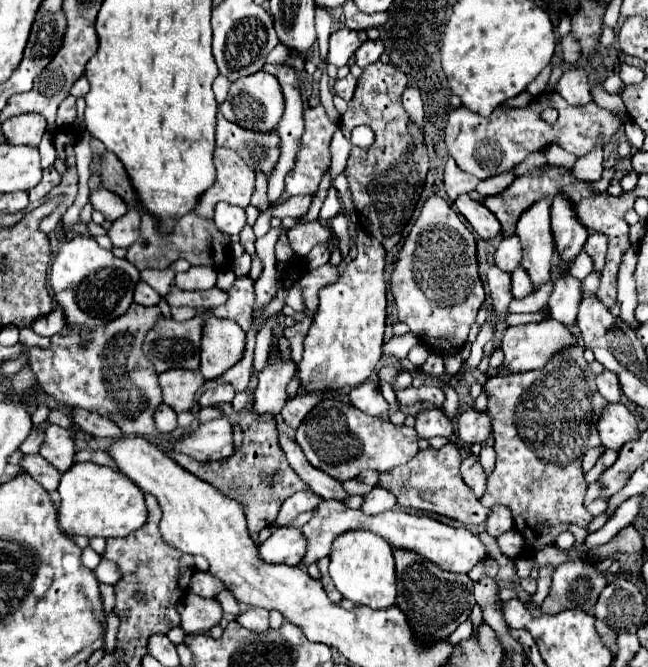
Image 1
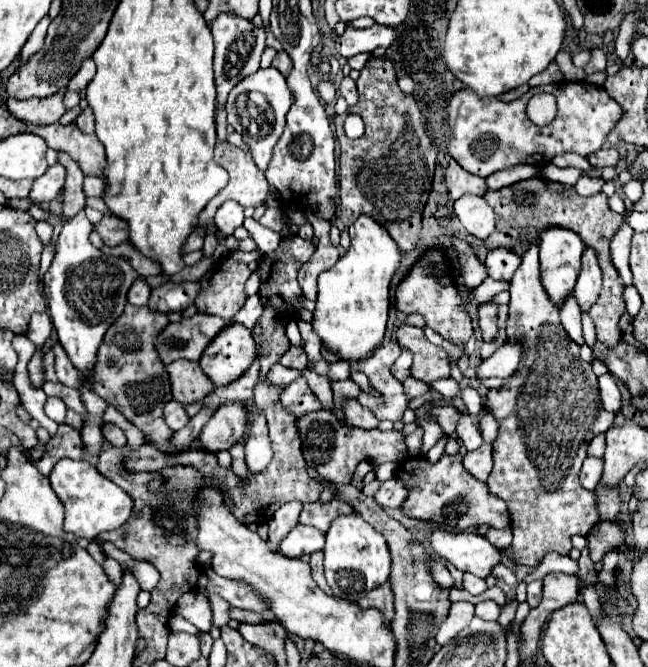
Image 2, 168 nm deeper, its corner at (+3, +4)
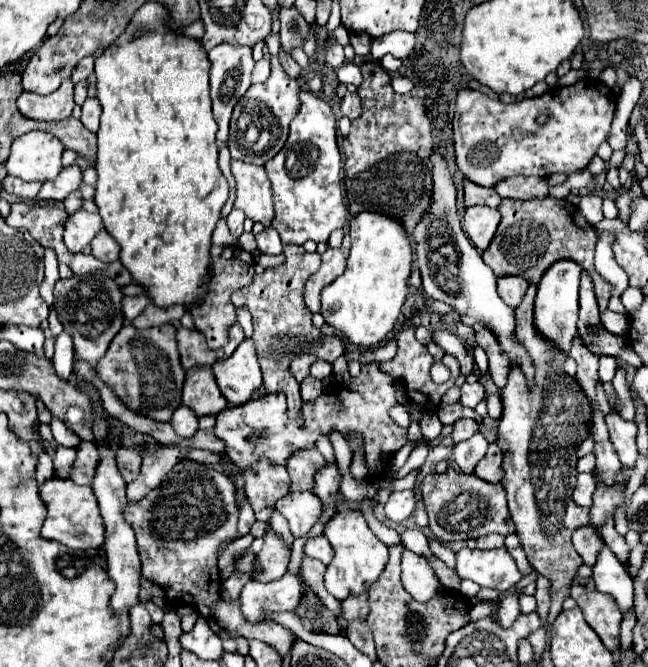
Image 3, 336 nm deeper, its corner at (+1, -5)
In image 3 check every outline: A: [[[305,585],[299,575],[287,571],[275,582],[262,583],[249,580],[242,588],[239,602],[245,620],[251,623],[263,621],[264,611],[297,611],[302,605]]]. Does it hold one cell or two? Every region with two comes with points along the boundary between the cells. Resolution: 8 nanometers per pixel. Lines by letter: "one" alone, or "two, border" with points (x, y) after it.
A: one

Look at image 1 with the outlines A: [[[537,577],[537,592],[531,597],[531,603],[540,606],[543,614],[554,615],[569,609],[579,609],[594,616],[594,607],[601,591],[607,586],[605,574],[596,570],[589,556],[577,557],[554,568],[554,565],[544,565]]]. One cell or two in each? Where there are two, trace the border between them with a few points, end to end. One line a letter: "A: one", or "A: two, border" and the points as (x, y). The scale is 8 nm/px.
A: two, border (554, 568), (548, 592), (540, 605)

